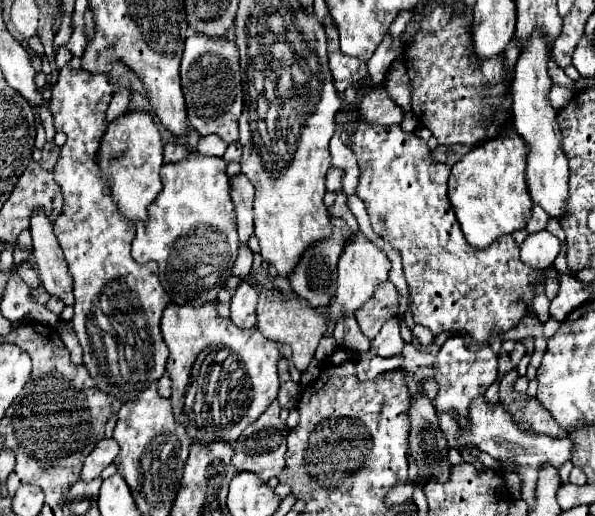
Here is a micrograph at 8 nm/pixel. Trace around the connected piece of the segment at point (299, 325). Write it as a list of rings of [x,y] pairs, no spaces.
[[[261,295],[257,305],[257,329],[261,335],[275,343],[289,343],[293,349],[293,363],[297,371],[303,373],[309,367],[315,349],[327,331],[327,317],[321,311],[311,309],[307,301],[297,295],[291,295],[289,299],[283,299],[281,295],[275,299],[267,299],[265,295]]]

